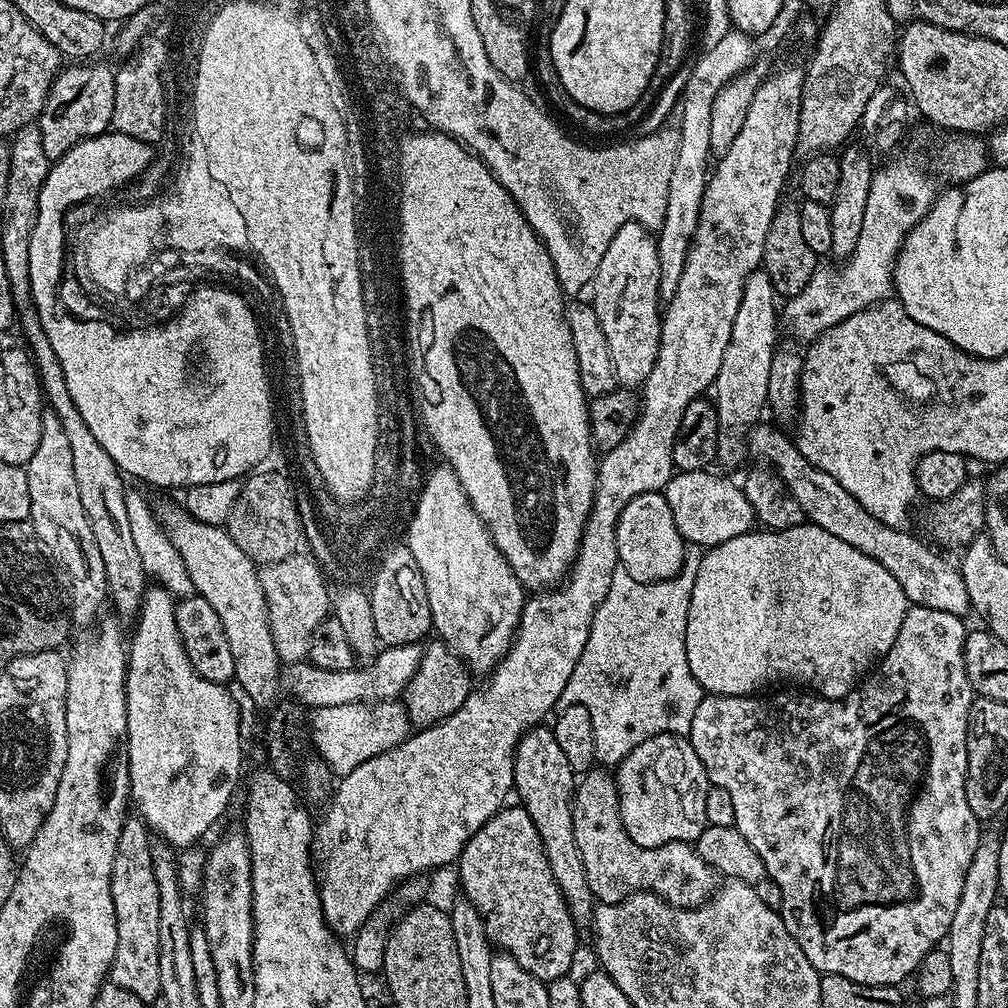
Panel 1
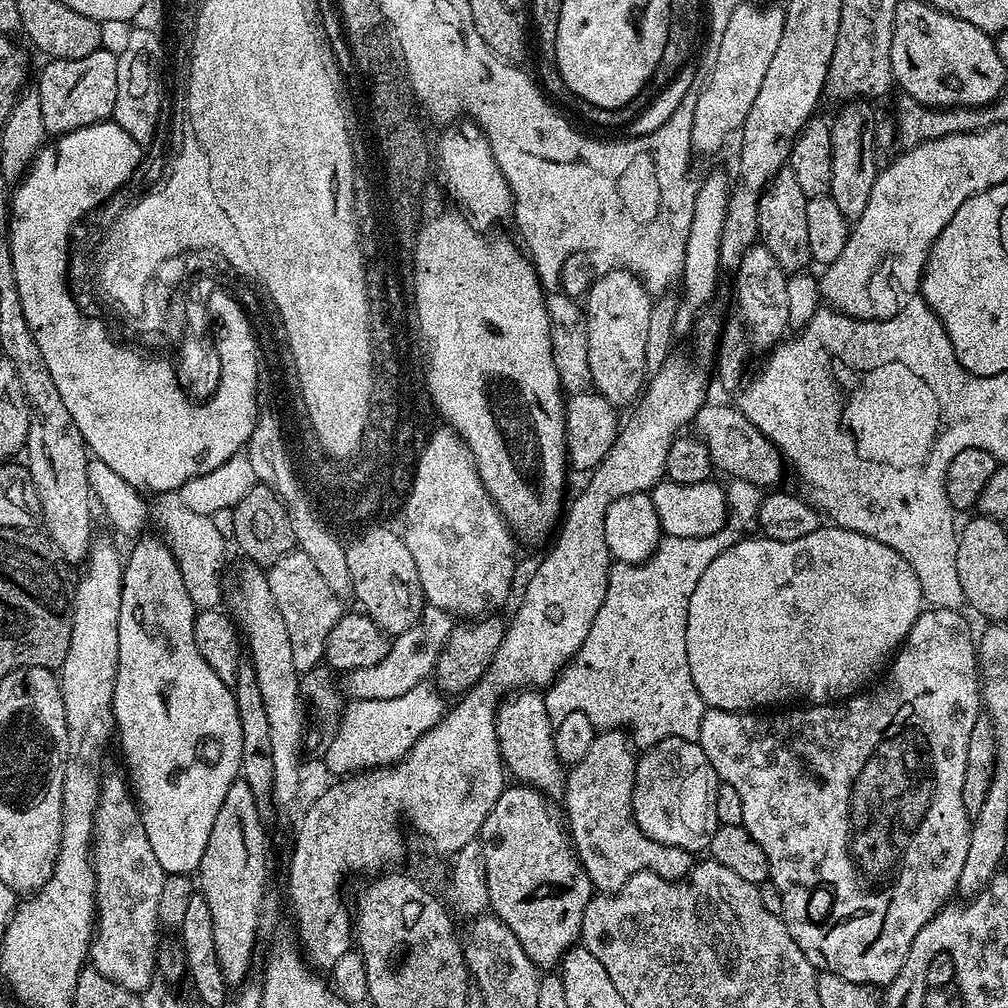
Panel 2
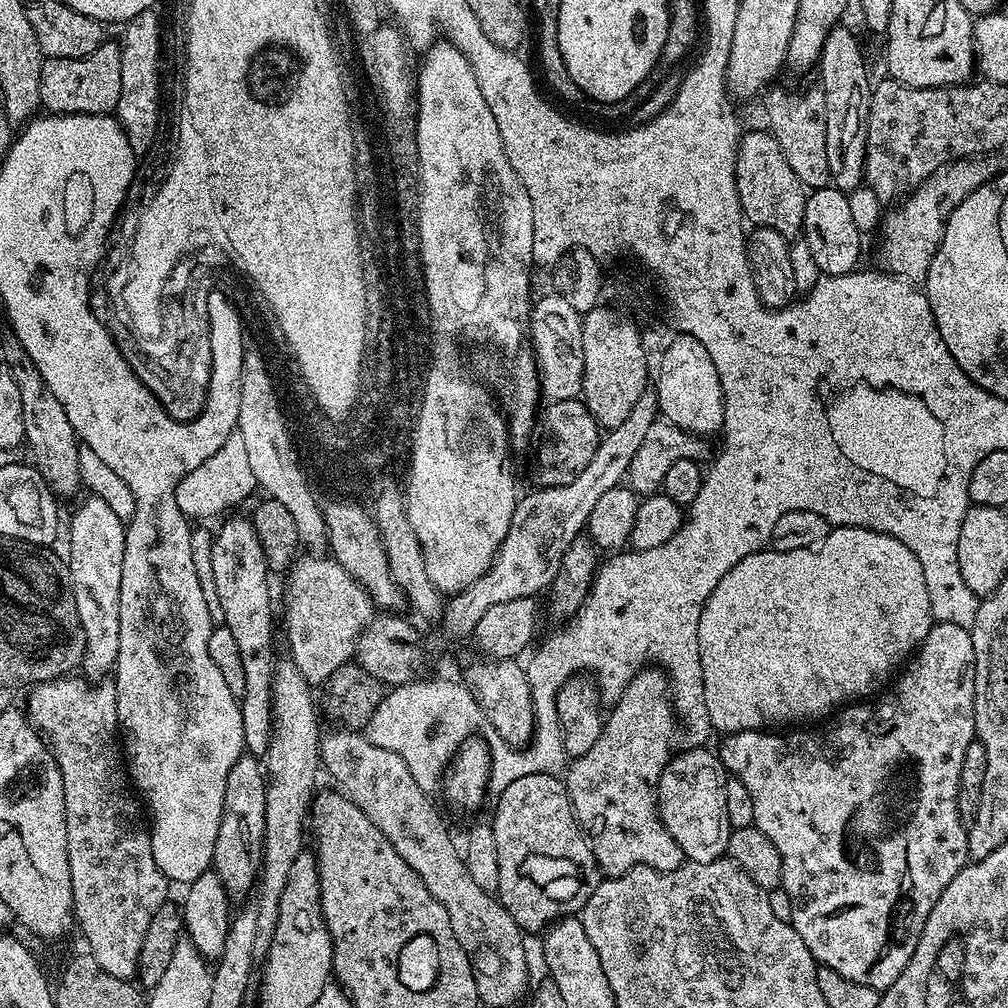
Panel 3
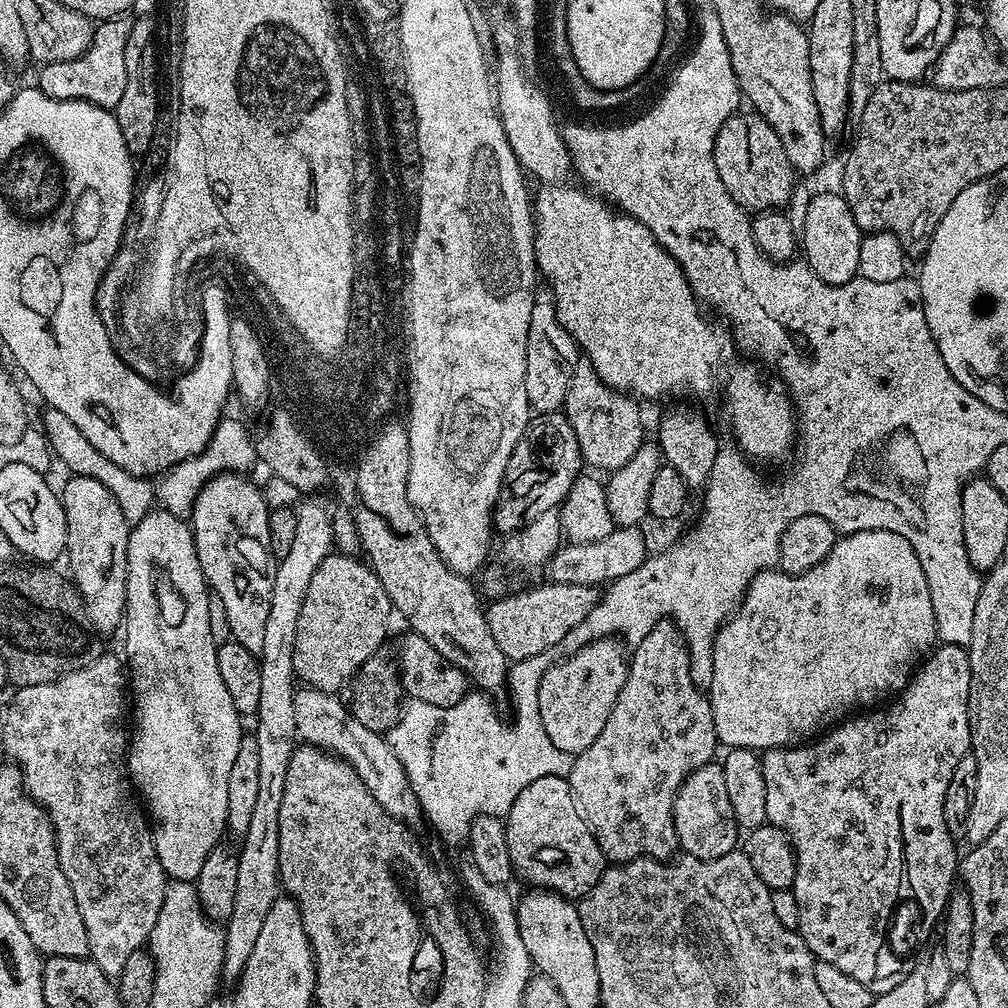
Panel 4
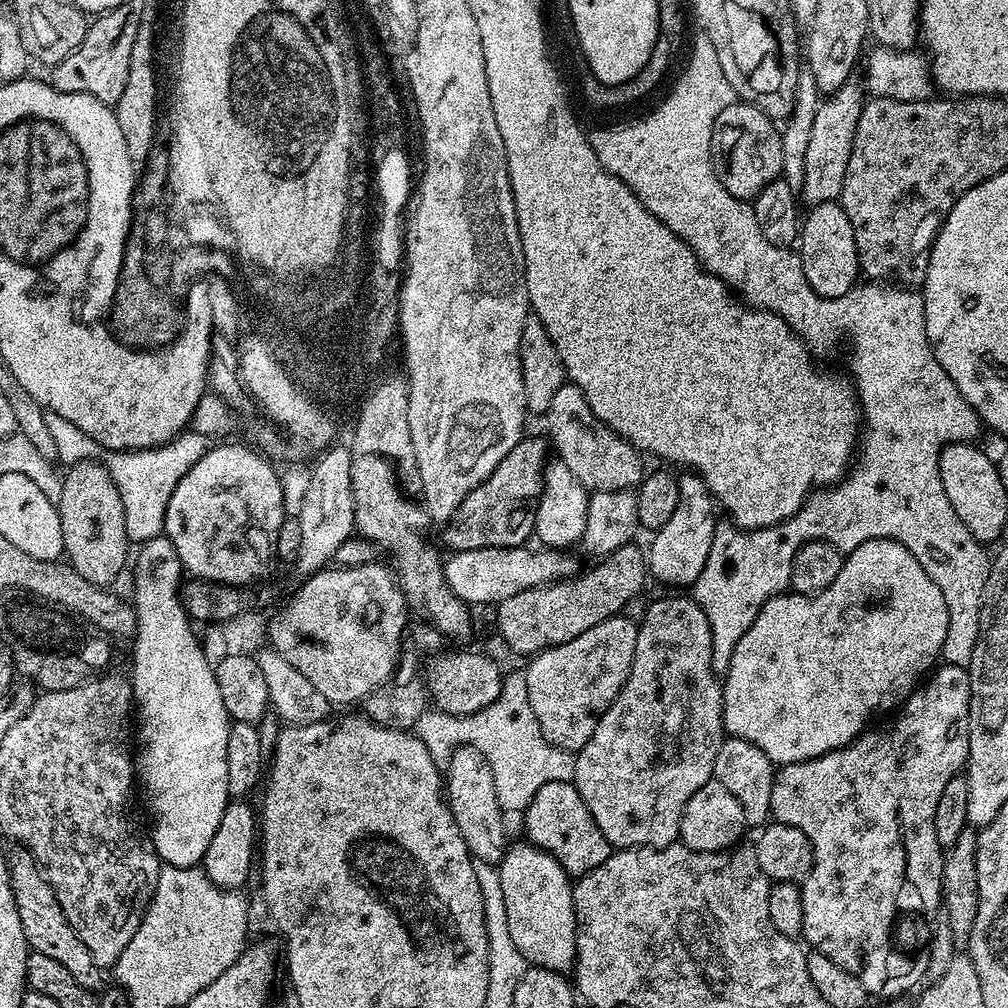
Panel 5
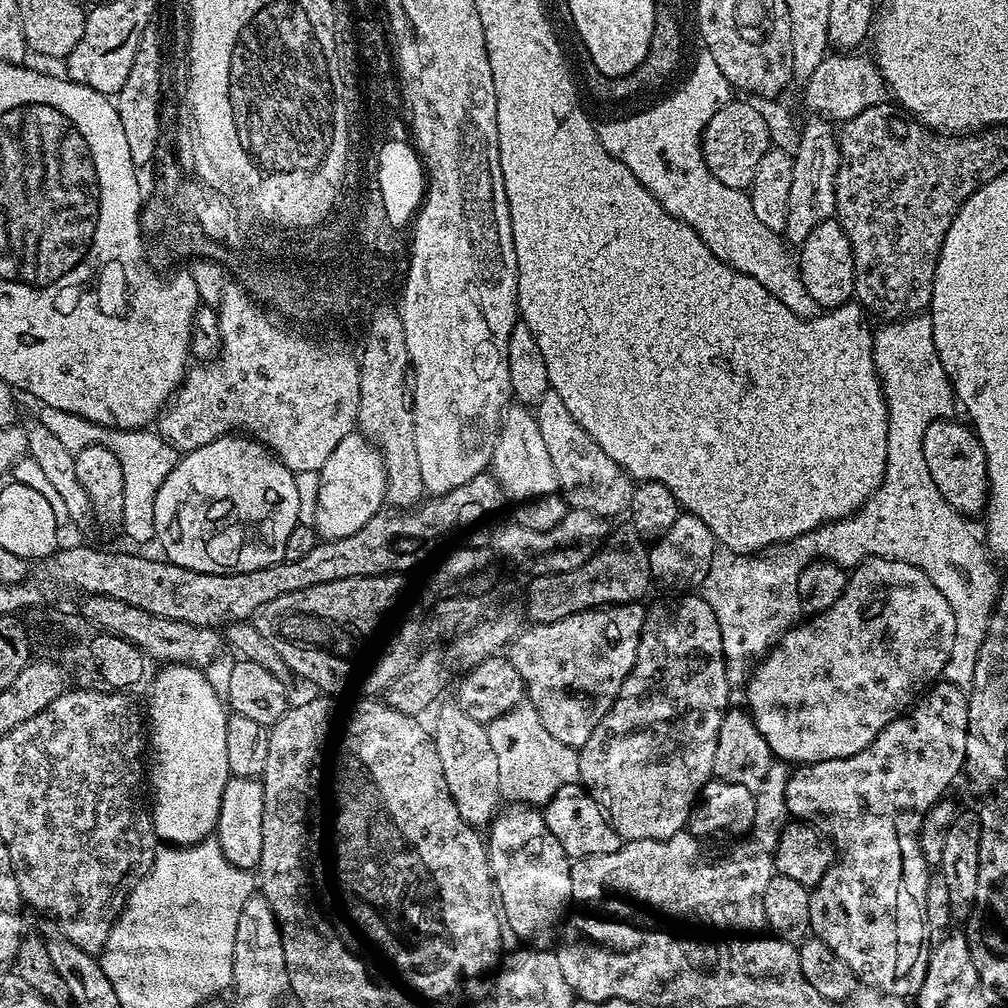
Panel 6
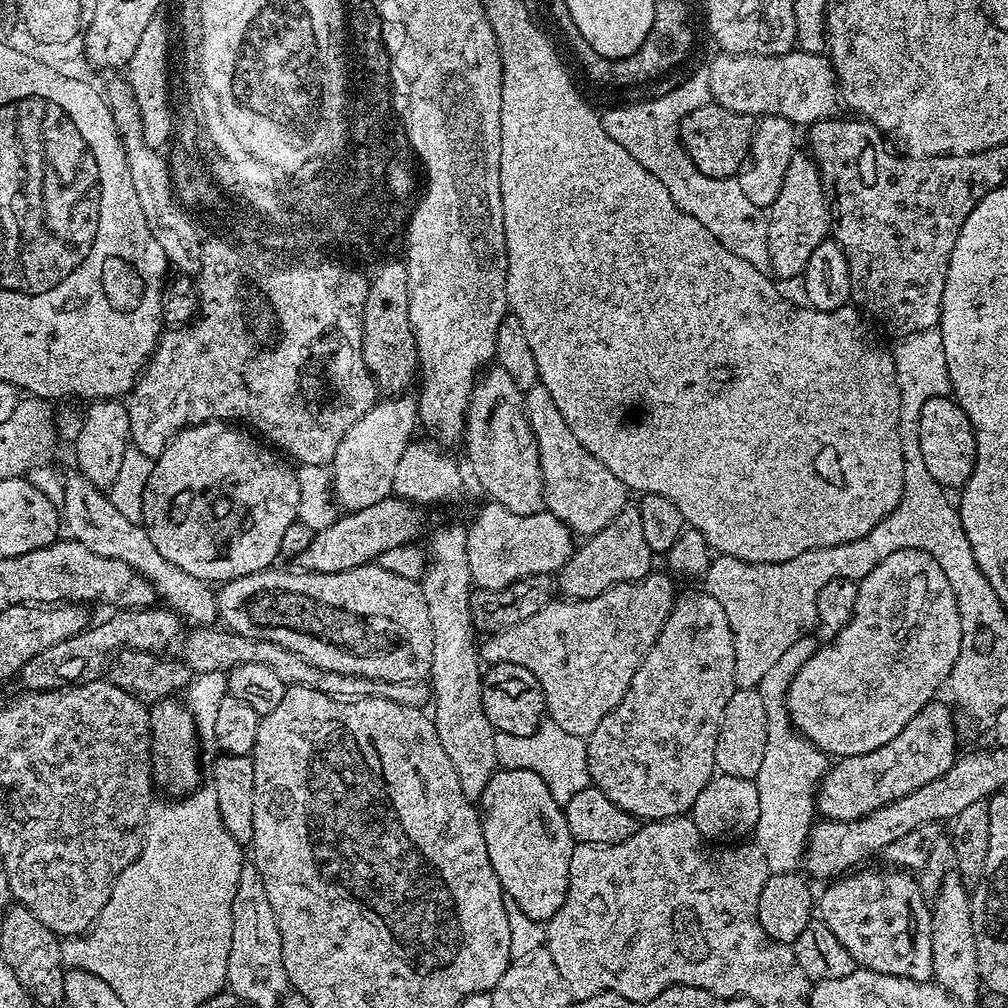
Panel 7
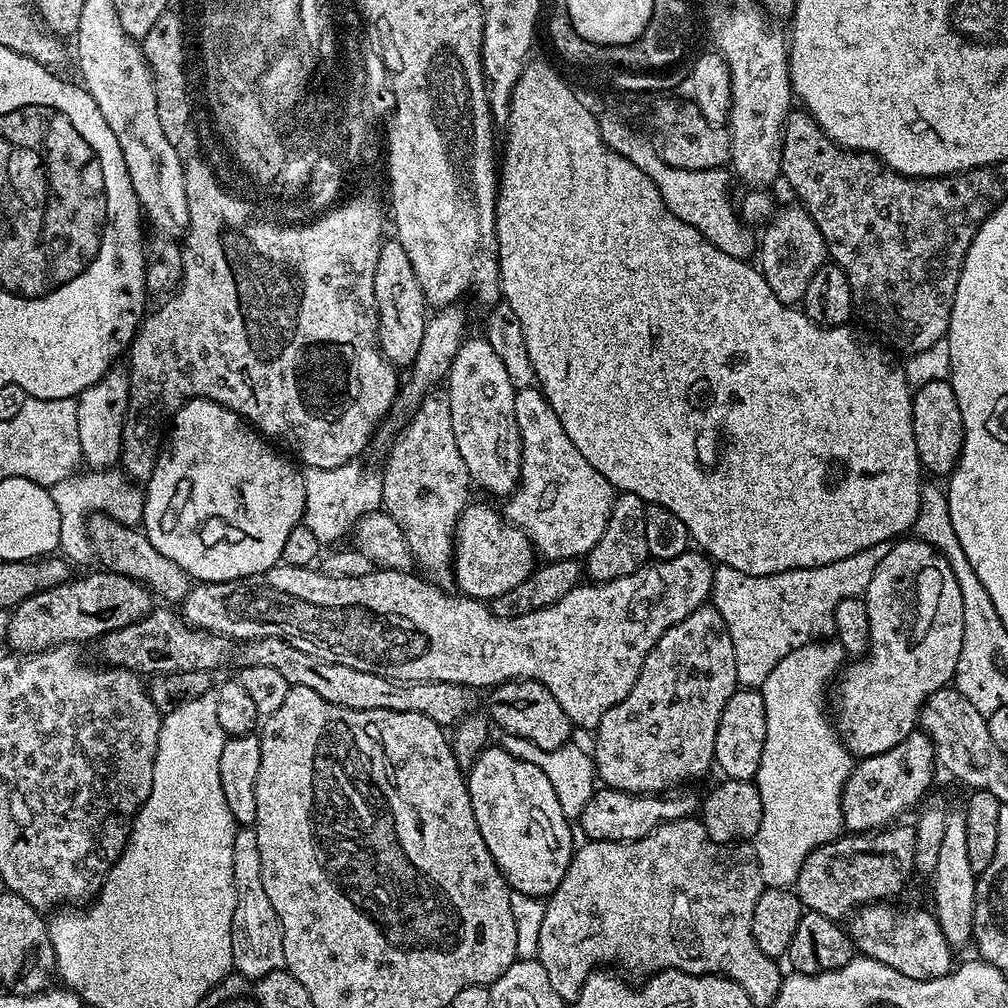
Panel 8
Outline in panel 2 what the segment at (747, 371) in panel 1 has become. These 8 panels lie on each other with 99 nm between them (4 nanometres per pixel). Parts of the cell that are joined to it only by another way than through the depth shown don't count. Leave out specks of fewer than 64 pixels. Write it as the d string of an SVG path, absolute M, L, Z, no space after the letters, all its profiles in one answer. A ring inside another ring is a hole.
M757 242L740 256L740 264L734 269L736 276L736 304L740 307L740 316L744 319L743 331L746 340L756 348L771 350L777 343L785 339L789 331L789 296L786 294L786 284L789 273L778 266L774 254L766 250L763 244ZM748 331L748 336L747 332Z

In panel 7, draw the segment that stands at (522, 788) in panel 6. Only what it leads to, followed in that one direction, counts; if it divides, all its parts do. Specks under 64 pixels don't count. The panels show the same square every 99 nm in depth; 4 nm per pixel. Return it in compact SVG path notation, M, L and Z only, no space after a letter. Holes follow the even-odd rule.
M545 722L534 734L515 736L505 732L496 734L496 763L500 768L514 770L532 770L546 782L550 794L554 794L554 802L566 805L578 790L589 787L588 778L588 746L581 737L566 734L562 726Z

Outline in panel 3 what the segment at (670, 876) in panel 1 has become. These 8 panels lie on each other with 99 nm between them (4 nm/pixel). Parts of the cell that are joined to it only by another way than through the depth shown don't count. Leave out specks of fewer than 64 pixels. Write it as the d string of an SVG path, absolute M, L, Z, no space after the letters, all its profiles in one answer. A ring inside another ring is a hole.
M663 671L639 672L624 693L615 697L613 704L616 705L612 713L607 713L602 734L598 734L598 742L594 742L594 747L586 750L586 754L575 757L567 765L566 783L572 809L605 877L621 876L634 866L650 866L654 870L669 872L678 870L686 862L682 846L678 846L660 821L660 810L656 803L656 786L674 755L672 739L678 736L678 717L676 709L672 707L669 688L668 678Z

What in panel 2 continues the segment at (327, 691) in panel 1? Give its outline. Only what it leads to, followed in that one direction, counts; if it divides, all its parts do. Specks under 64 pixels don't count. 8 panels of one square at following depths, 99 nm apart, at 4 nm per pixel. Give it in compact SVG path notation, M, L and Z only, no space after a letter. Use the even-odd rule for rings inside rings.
M425 607L417 624L397 635L391 641L386 658L378 666L361 666L353 668L342 680L342 688L349 701L377 700L378 698L398 698L406 690L425 683L435 673L440 651L446 646L454 627L454 618L441 608Z

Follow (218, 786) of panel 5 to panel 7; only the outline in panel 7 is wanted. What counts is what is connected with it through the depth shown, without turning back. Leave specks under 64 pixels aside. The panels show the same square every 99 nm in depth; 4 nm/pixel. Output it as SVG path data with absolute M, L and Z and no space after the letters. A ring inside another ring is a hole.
M169 698L151 705L152 775L157 789L169 792L169 797L183 798L201 787L200 760L196 757L198 737L192 713L179 699Z

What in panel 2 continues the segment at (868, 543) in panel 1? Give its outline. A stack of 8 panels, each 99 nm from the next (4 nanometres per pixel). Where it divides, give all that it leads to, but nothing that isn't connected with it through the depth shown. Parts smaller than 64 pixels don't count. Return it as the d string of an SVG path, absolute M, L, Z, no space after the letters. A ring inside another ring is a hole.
M705 402L698 410L694 421L695 435L701 444L706 446L710 454L710 462L717 473L725 472L728 478L746 480L762 490L771 489L784 476L786 461L772 445L772 440L766 438L744 415L739 407L728 404L712 404Z

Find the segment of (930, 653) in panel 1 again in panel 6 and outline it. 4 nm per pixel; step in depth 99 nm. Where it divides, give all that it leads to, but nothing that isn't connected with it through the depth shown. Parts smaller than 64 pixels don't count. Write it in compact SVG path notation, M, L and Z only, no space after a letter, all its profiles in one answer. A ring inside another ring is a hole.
M936 682L917 699L907 712L890 721L880 731L878 738L874 742L870 742L870 746L866 746L866 750L858 750L858 754L854 754L850 758L834 758L833 760L799 765L788 777L786 806L788 807L789 817L800 822L819 822L828 839L836 845L836 860L830 866L830 870L826 870L826 874L822 874L822 878L816 883L816 887L811 889L811 935L816 936L822 942L826 942L826 946L830 946L830 950L834 950L834 954L838 954L838 958L842 958L842 962L846 962L846 966L850 966L850 970L854 970L857 981L865 988L877 988L879 992L912 998L920 991L922 982L926 978L930 952L926 947L928 928L924 923L926 922L926 886L930 875L930 865L920 849L920 827L930 809L939 800L945 799L947 792L944 791L955 782L956 775L959 772L961 775L965 771L964 759L966 758L967 737L968 696L965 689L959 688L957 684Z

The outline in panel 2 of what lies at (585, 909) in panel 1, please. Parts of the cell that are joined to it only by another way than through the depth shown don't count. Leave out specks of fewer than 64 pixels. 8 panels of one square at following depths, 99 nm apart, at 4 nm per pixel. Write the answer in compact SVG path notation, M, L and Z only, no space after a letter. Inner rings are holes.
M520 690L509 695L496 709L496 741L500 743L500 759L513 781L529 788L537 788L549 798L561 795L565 765L556 753L556 733L548 717L543 695L536 690Z

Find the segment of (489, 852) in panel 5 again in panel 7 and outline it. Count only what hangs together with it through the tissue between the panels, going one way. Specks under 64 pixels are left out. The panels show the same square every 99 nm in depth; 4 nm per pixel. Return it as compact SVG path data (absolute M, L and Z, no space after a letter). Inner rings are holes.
M463 523L448 524L433 534L426 548L430 553L430 563L424 569L419 586L426 598L426 610L430 610L430 626L434 634L434 658L430 673L436 704L434 719L442 750L446 750L450 762L454 762L462 794L476 802L486 790L486 782L490 782L497 772L498 765L497 731L492 727L490 718L486 718L486 710L482 706L482 660L478 655L478 633L472 625L470 608L474 585L468 565L468 529Z

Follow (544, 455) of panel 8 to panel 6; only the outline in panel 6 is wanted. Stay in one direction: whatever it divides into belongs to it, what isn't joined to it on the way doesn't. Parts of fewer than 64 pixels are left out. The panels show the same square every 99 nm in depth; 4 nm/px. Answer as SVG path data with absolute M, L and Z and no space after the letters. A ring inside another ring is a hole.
M549 391L541 398L540 403L535 405L536 421L538 422L538 430L542 430L542 442L546 442L546 450L550 454L550 462L554 462L554 470L558 474L562 488L562 495L573 509L581 512L592 512L596 516L605 518L613 518L619 512L627 513L632 507L632 490L634 481L624 468L610 458L610 454L606 454L598 447L590 438L590 434L586 434L586 430L582 430L582 426L578 424L570 414L570 410L566 408L566 402L558 396L554 391Z

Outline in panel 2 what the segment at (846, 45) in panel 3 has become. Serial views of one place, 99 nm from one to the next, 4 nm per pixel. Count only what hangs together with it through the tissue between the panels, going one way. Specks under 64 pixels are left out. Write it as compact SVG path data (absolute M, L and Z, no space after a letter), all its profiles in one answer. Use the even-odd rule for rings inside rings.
M857 98L839 105L840 113L831 117L830 127L830 195L838 210L855 222L870 202L870 190L878 171L876 164L876 116L867 99Z

